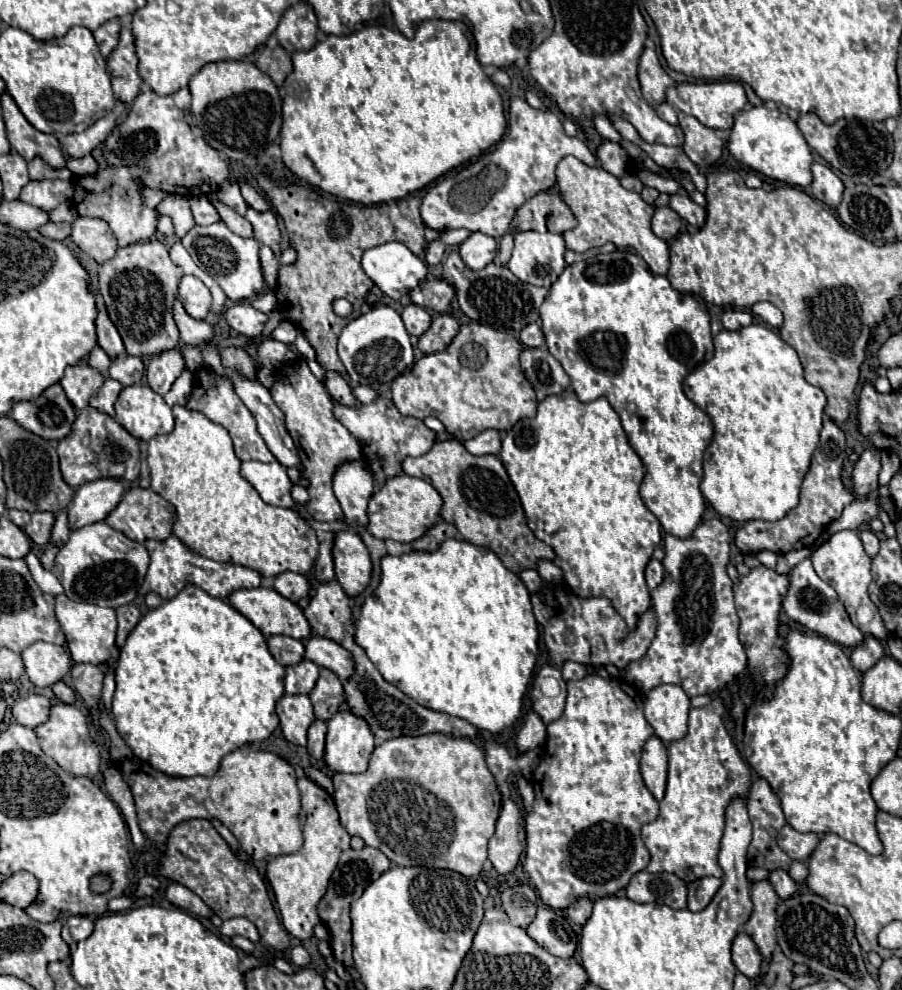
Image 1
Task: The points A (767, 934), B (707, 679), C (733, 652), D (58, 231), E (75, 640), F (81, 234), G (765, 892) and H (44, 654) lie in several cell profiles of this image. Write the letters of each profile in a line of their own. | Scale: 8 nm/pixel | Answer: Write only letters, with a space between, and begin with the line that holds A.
A G
B C
D
E
F
H

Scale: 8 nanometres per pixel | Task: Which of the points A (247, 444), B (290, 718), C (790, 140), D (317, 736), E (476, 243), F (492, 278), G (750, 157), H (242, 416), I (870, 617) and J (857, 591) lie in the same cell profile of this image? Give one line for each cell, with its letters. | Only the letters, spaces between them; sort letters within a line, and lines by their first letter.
A H
B
C G
D
E
F
I J

